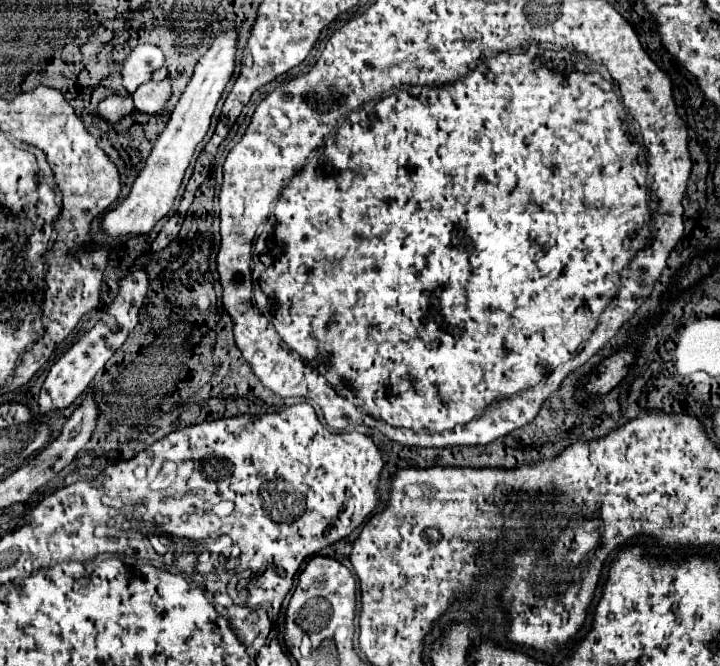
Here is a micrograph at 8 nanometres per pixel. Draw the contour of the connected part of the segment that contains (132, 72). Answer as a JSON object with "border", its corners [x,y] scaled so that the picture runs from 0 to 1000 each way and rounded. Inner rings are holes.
{"border":[[[189,68],[169,98],[169,128],[183,143],[197,125],[211,119],[211,110],[228,98],[228,83],[217,68]]]}

